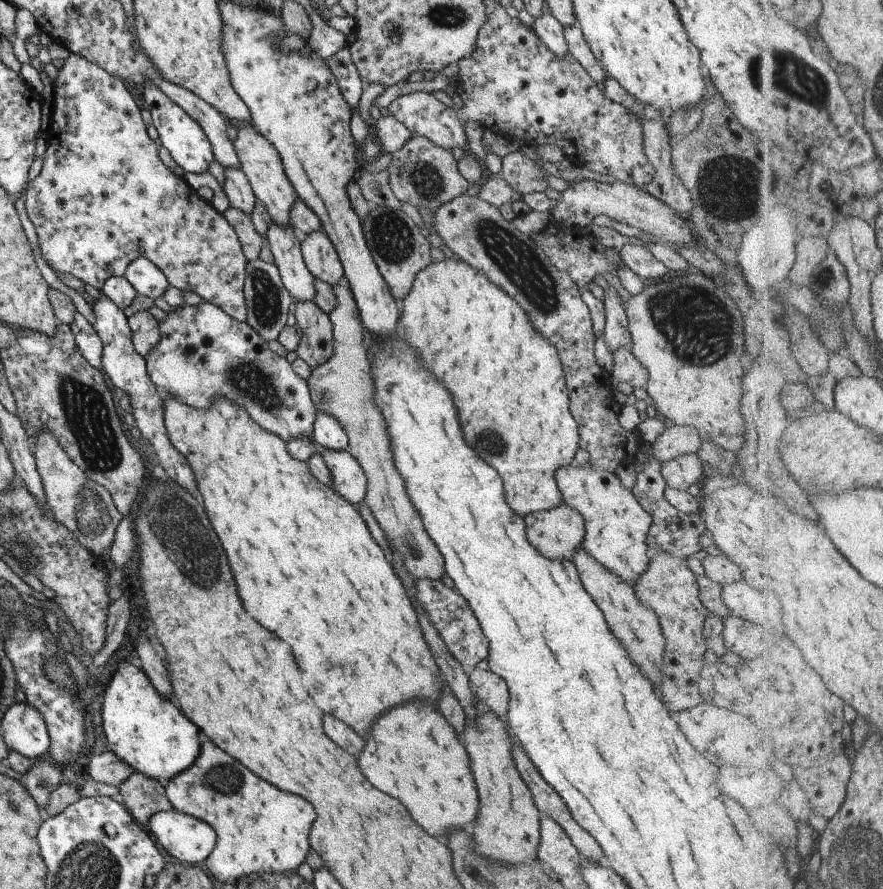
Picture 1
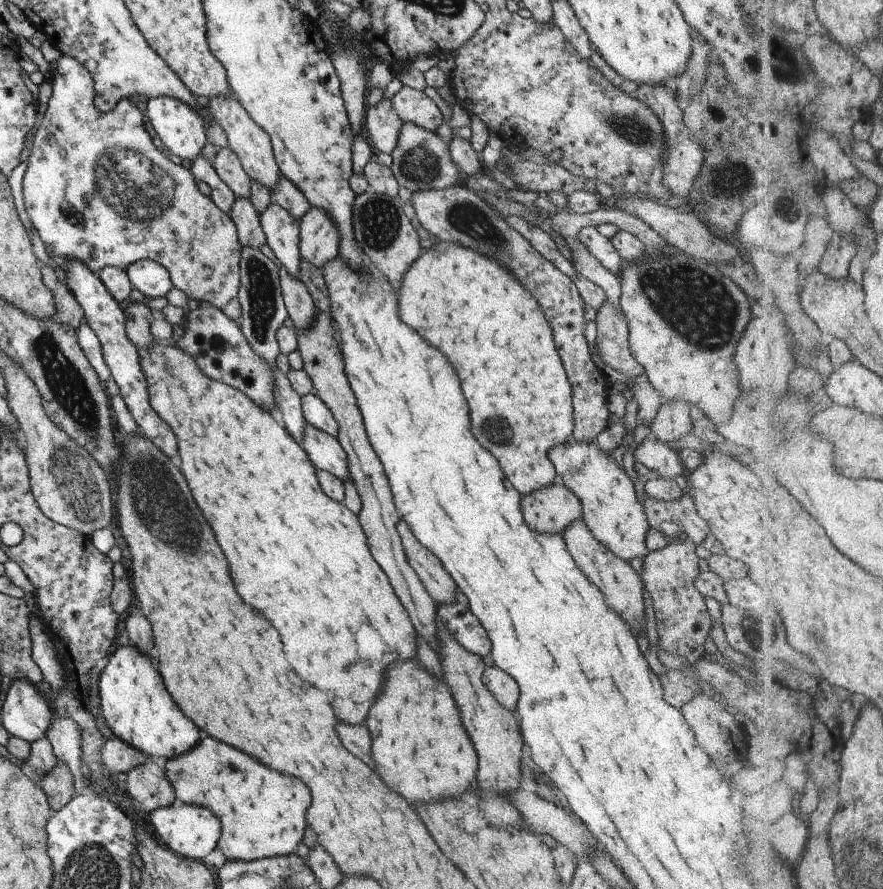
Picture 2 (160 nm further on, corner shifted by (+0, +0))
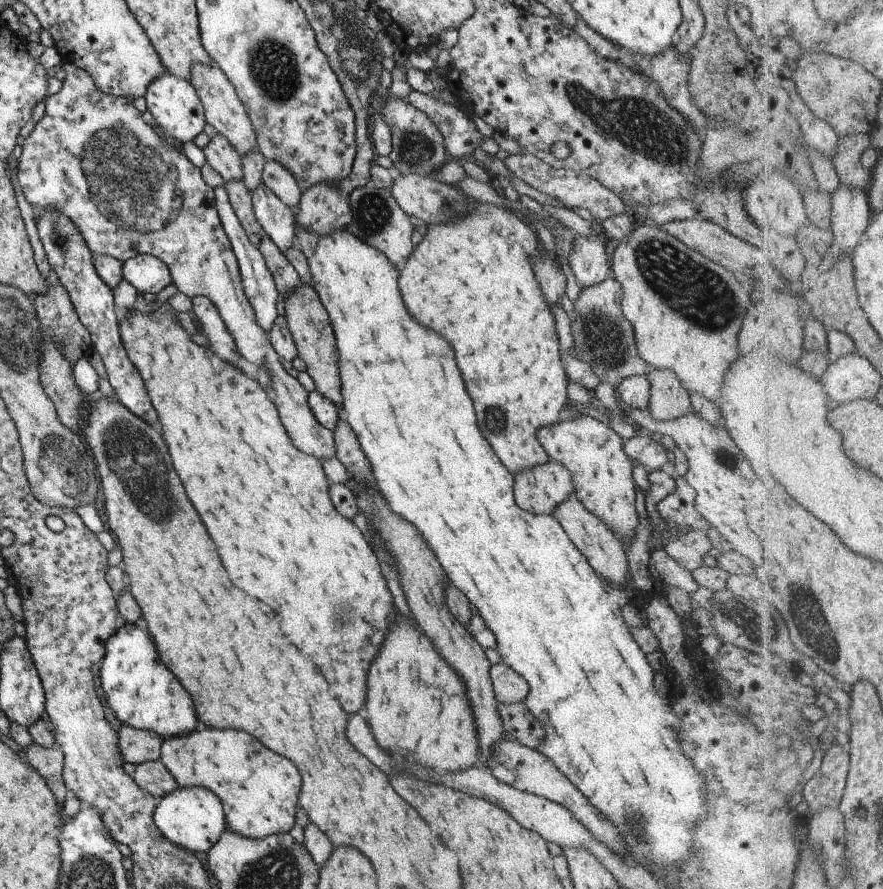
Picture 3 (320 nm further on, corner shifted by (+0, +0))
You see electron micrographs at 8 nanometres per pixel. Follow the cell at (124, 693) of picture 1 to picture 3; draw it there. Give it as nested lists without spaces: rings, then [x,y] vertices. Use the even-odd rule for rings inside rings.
[[[125,623],[104,642],[99,680],[107,704],[121,724],[156,732],[161,740],[187,734],[197,724],[191,698],[160,661],[151,636],[143,628],[141,623]]]

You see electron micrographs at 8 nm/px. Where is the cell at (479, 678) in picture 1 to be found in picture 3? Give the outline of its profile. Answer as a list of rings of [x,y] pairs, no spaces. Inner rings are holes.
[[[495,664],[489,667],[488,673],[497,703],[513,704],[525,698],[527,682],[517,672],[505,664]]]

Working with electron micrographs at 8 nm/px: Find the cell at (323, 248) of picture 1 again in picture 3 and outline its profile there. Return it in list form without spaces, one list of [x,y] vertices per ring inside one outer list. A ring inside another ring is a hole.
[[[320,182],[300,191],[300,199],[294,209],[297,225],[320,235],[329,234],[335,229],[345,228],[351,220],[348,195],[341,190],[339,184],[331,184],[333,185]]]

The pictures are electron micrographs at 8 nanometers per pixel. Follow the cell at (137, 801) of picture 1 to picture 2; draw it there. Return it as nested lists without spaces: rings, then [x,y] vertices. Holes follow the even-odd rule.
[[[149,758],[127,773],[125,788],[137,809],[145,816],[157,808],[165,808],[176,802],[164,770]]]

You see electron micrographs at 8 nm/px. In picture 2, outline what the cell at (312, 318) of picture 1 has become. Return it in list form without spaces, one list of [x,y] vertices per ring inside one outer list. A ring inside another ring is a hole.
[[[279,265],[279,285],[282,300],[288,318],[293,322],[295,330],[303,330],[311,326],[312,318],[317,312],[311,296],[298,278],[291,278]]]

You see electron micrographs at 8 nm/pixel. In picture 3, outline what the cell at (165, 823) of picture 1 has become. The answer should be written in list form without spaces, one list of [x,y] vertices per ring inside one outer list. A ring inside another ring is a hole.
[[[202,786],[175,787],[155,803],[152,819],[160,833],[174,845],[189,853],[206,852],[226,829],[221,801]]]

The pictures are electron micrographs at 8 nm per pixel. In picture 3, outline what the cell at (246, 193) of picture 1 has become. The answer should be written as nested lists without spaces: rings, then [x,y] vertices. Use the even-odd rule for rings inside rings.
[[[219,133],[207,141],[201,152],[205,164],[216,170],[224,181],[242,178],[242,162],[238,152]]]

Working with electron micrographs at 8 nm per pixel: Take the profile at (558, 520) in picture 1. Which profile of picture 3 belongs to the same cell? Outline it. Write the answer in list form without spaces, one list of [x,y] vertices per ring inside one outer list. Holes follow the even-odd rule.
[[[547,459],[544,463],[513,476],[513,496],[521,510],[533,514],[552,514],[554,506],[563,502],[574,488],[570,472],[558,462]]]

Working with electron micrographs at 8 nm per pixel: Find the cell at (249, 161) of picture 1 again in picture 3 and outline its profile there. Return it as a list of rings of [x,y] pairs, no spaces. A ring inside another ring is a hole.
[[[193,63],[190,66],[190,83],[195,89],[197,98],[201,101],[205,122],[211,124],[217,133],[226,138],[239,156],[247,151],[257,151],[256,138],[245,107],[222,70],[215,64]]]

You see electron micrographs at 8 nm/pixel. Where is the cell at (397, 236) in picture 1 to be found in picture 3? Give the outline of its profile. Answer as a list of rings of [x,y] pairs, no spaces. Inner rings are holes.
[[[371,182],[354,188],[347,195],[351,220],[346,224],[345,229],[365,244],[373,245],[377,250],[381,250],[401,270],[405,258],[411,254],[411,248],[413,248],[409,238],[414,227],[409,222],[409,216],[397,206],[389,189],[378,189]]]

